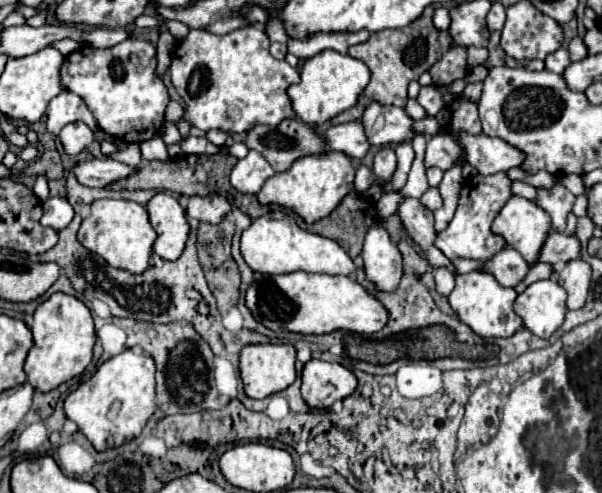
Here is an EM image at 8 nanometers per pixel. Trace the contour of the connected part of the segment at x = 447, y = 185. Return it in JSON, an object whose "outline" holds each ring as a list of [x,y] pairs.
{"outline":[[[462,157],[462,163],[460,165],[454,165],[450,167],[446,173],[444,173],[444,179],[440,183],[440,193],[442,193],[442,199],[444,199],[444,207],[434,211],[434,217],[436,217],[436,231],[442,231],[448,227],[450,219],[454,217],[459,194],[464,181],[462,175],[462,167],[466,165],[466,159]]]}

